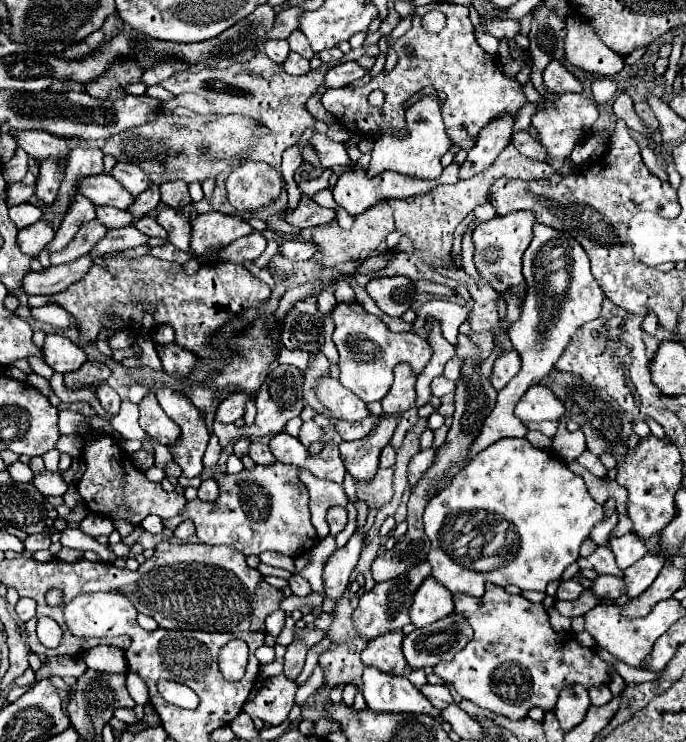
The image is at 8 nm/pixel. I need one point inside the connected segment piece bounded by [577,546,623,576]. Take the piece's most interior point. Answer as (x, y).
(602, 560)

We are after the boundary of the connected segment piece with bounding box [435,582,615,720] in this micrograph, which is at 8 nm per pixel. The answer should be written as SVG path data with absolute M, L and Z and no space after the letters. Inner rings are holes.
M491 582L485 584L485 594L481 598L471 598L467 594L455 594L453 598L455 612L461 612L469 620L475 638L461 652L457 652L451 662L437 664L435 674L443 678L447 684L451 684L459 696L475 702L477 706L511 720L519 720L525 718L533 706L539 706L545 712L553 710L565 686L581 684L587 690L591 690L595 686L607 686L611 682L615 666L599 658L599 654L593 648L581 646L575 638L575 632L553 630L547 618L547 608L543 604L533 604L523 596L513 596L505 592L505 588L495 586Z

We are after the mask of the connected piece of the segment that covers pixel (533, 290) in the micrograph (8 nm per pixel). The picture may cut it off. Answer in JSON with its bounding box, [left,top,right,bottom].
[467,222,605,462]

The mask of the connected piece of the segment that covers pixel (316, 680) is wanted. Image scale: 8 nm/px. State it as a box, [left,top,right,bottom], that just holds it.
[295,664,323,706]

